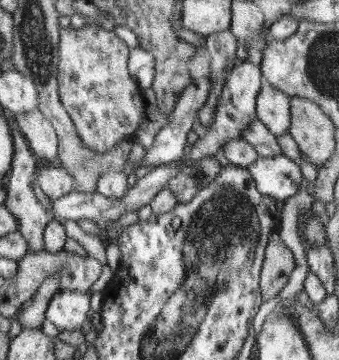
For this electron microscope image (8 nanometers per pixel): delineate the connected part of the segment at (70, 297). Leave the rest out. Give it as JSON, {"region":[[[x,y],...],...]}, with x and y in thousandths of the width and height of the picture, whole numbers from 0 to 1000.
{"region":[[[204,803],[168,808],[133,858],[133,883],[180,919],[242,911],[239,900],[251,894],[257,872],[263,872],[257,814]]]}

